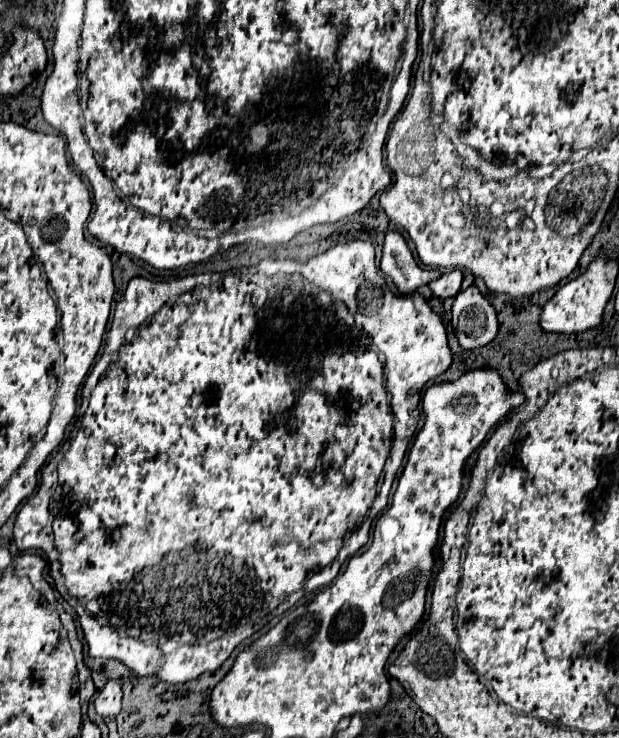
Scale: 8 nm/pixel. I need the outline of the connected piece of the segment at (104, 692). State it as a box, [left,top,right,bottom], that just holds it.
[94,678,122,718]

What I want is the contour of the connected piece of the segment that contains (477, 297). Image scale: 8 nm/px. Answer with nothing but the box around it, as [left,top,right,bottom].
[452,286,498,350]

